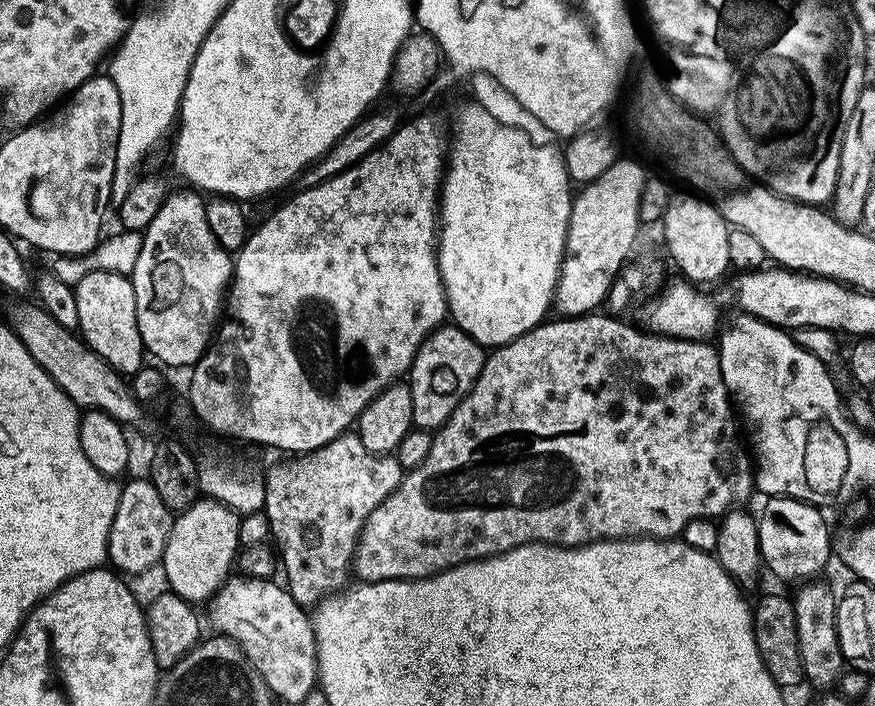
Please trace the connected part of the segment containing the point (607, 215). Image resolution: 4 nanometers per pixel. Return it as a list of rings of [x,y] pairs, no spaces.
[[[617,159],[591,184],[583,185],[575,193],[572,202],[572,213],[568,223],[568,233],[564,243],[564,261],[560,263],[560,277],[556,283],[554,308],[561,317],[586,316],[597,311],[599,304],[603,305],[608,298],[608,292],[616,280],[620,269],[633,255],[632,243],[636,240],[636,231],[642,228],[638,218],[640,195],[646,183],[646,175],[632,160]]]

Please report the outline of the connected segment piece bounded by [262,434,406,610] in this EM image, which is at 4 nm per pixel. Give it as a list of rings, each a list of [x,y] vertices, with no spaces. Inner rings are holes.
[[[356,434],[335,436],[329,444],[324,444],[316,451],[305,452],[295,458],[284,458],[281,464],[276,464],[268,473],[263,473],[262,511],[270,522],[274,540],[280,543],[278,556],[282,561],[282,572],[288,575],[288,592],[306,610],[325,599],[324,590],[328,586],[339,586],[340,589],[345,587],[340,581],[340,554],[344,554],[344,565],[351,569],[356,558],[356,543],[360,541],[360,531],[365,522],[370,514],[374,514],[377,506],[400,485],[405,475],[406,472],[400,468],[395,455],[368,452]]]

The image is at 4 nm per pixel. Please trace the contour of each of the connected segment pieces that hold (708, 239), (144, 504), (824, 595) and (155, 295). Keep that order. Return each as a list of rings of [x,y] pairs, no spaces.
[[[692,196],[685,200],[673,199],[662,221],[664,244],[668,247],[673,262],[680,267],[680,272],[684,275],[681,277],[696,286],[712,284],[715,280],[722,279],[724,271],[729,271],[730,268],[729,225],[724,223],[724,219],[711,203],[700,200],[695,200]]]
[[[151,479],[132,480],[128,485],[125,483],[121,487],[114,522],[110,526],[107,563],[117,573],[129,572],[132,576],[154,567],[155,564],[157,567],[164,559],[173,519],[174,513],[168,509],[166,502],[162,502]]]
[[[808,582],[803,585],[804,588],[797,596],[794,596],[792,600],[792,609],[796,615],[796,629],[798,630],[798,646],[800,647],[800,657],[802,658],[802,666],[804,667],[804,679],[812,685],[813,689],[820,690],[820,688],[828,688],[824,690],[832,690],[840,683],[840,677],[844,675],[846,671],[846,661],[842,650],[840,649],[840,643],[838,642],[838,626],[836,625],[836,601],[838,599],[837,593],[832,593],[830,589],[824,584],[816,584],[820,582]]]
[[[185,189],[171,191],[159,206],[142,234],[142,249],[130,273],[145,351],[170,368],[193,367],[207,351],[234,267],[231,255],[210,233],[203,195]]]

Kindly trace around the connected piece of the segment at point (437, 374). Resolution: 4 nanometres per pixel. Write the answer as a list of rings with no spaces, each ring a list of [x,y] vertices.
[[[441,326],[424,340],[410,369],[412,422],[417,429],[439,430],[454,414],[484,368],[486,352],[455,326]]]

